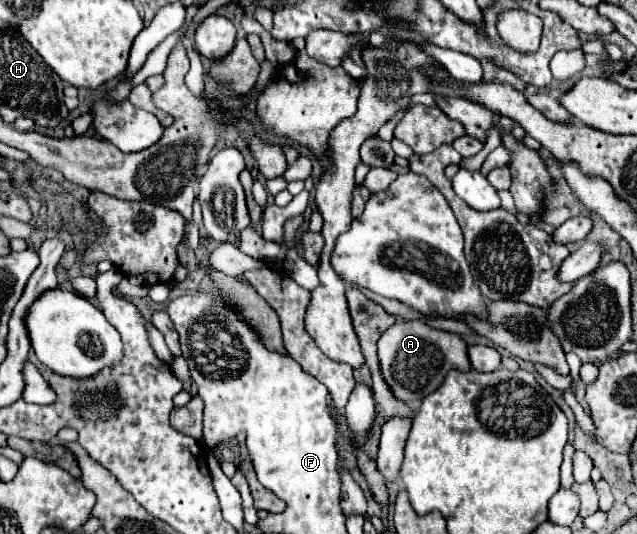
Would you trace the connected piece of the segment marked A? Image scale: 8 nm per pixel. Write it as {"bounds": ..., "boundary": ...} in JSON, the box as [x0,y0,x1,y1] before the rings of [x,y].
{"bounds":[379,321,471,407],"boundary":[[[397,321],[389,327],[379,339],[379,361],[381,373],[389,383],[395,397],[409,403],[411,407],[419,405],[419,401],[435,391],[451,369],[457,371],[471,371],[471,361],[467,355],[467,343],[447,331],[439,331],[429,327],[425,321]]]}

